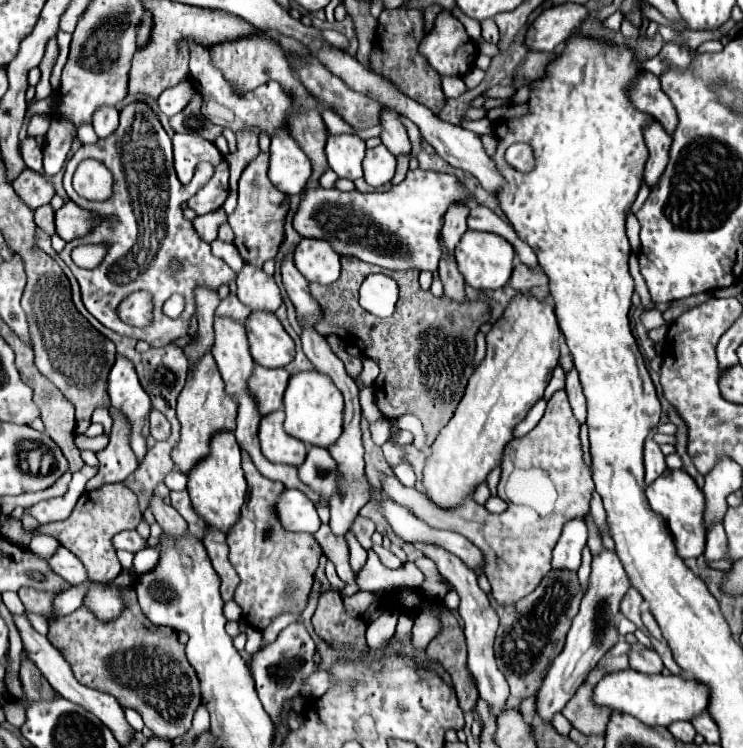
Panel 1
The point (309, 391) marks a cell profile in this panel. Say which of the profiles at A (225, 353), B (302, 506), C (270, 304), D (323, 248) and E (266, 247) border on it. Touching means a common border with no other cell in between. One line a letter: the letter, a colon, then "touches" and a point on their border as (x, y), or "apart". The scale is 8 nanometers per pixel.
A: apart
B: apart
C: apart
D: apart
E: apart

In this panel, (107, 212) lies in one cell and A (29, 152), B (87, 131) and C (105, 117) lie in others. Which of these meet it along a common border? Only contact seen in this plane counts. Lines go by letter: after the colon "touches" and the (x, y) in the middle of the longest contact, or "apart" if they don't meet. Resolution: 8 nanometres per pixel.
A: apart
B: touches (92, 143)
C: touches (115, 130)

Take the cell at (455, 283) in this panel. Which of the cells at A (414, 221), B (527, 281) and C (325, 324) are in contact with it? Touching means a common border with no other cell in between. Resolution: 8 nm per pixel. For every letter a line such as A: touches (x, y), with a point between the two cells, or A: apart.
A: touches (437, 264)
B: apart
C: touches (453, 300)

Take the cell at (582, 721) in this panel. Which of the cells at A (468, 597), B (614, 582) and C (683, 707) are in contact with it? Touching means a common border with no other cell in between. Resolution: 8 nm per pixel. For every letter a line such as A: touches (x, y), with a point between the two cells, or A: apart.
A: apart
B: touches (577, 688)
C: touches (593, 694)

